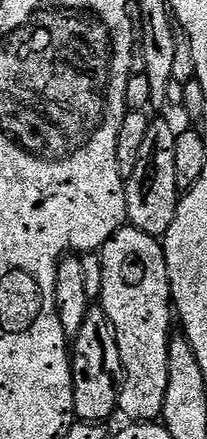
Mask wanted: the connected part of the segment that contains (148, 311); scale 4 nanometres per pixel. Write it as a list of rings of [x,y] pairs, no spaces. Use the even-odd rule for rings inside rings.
[[[125,226],[99,249],[98,255],[102,262],[102,294],[98,301],[99,307],[110,318],[118,338],[118,350],[124,367],[124,378],[120,386],[121,413],[125,412],[132,422],[156,422],[163,417],[167,388],[167,360],[174,331],[174,305],[172,287],[168,277],[168,267],[164,257],[164,245],[157,237],[146,234],[140,228]]]

